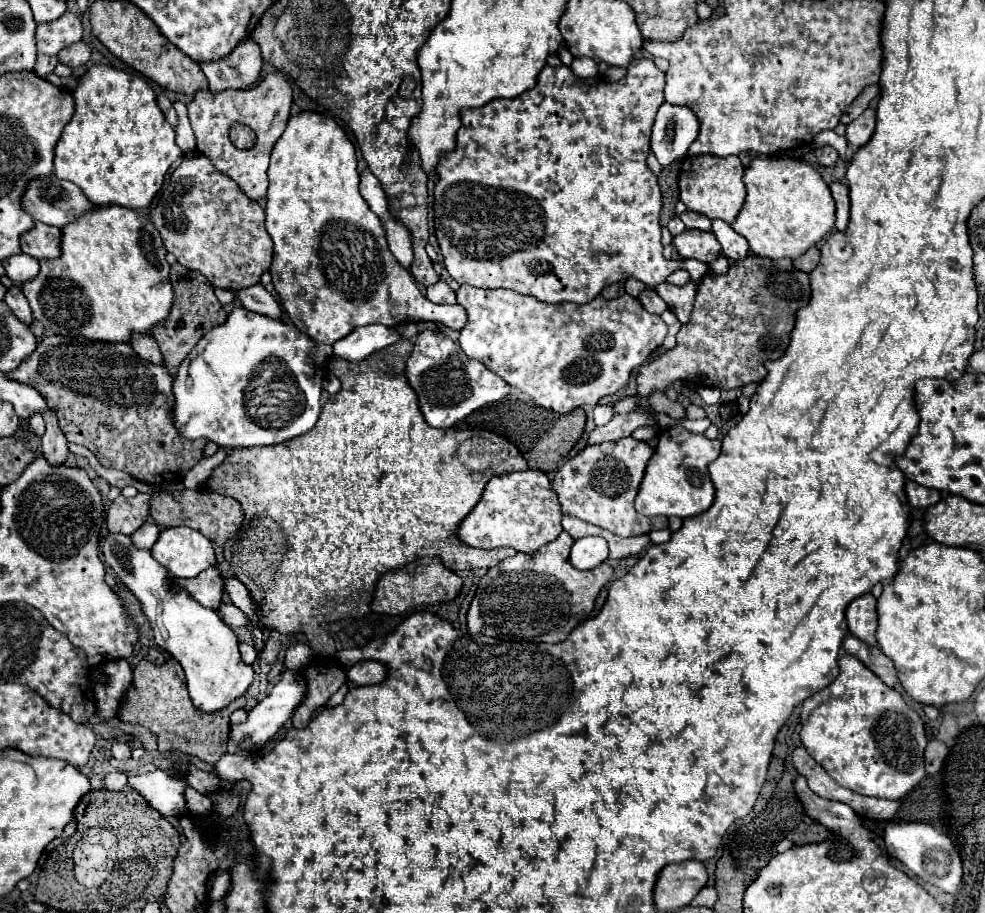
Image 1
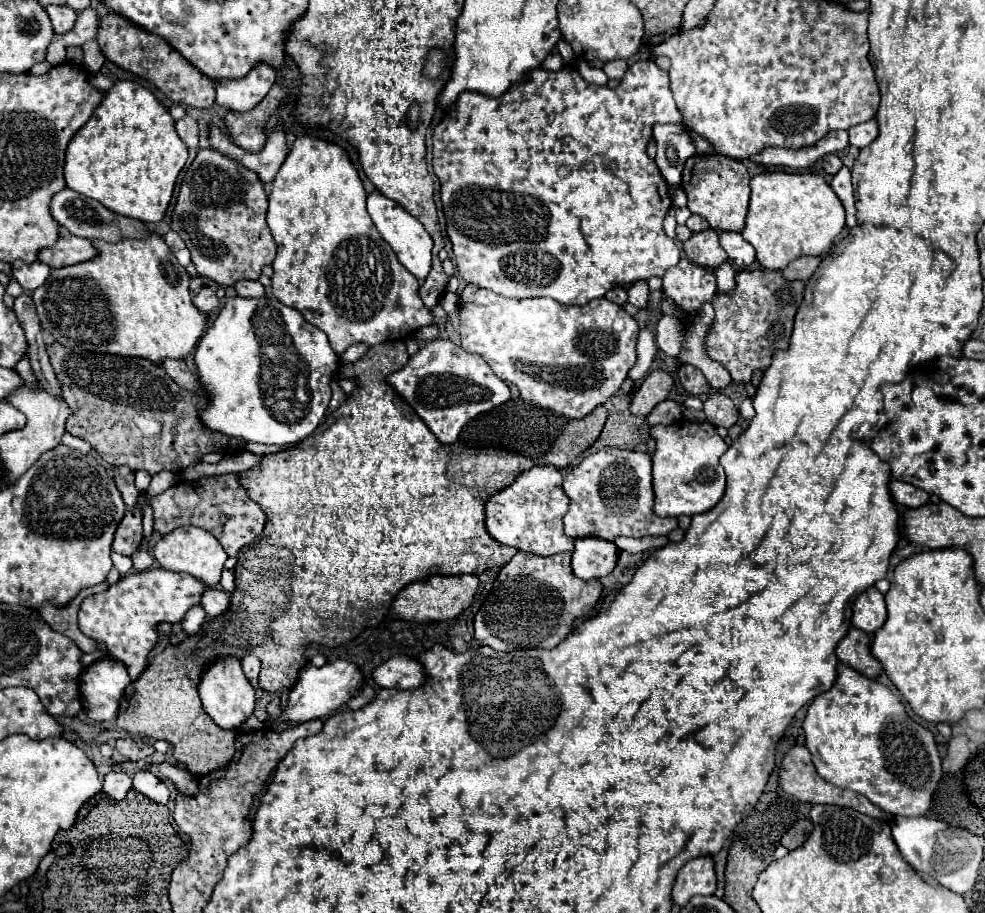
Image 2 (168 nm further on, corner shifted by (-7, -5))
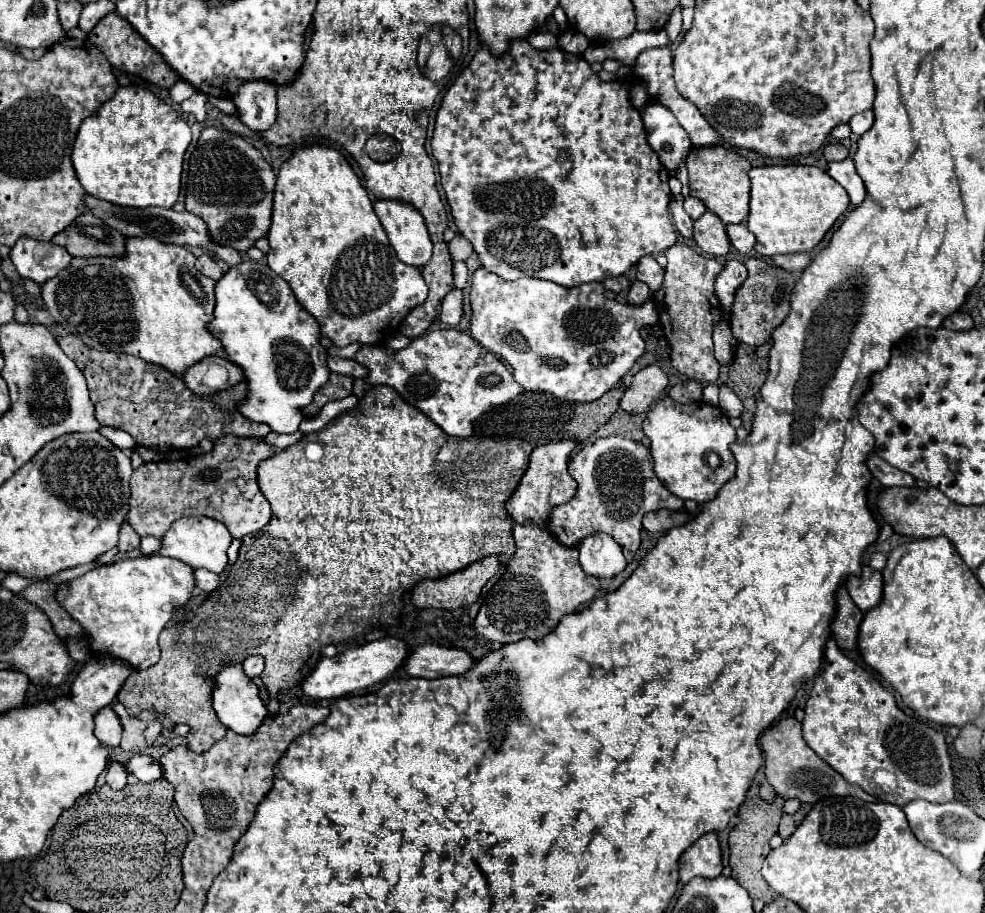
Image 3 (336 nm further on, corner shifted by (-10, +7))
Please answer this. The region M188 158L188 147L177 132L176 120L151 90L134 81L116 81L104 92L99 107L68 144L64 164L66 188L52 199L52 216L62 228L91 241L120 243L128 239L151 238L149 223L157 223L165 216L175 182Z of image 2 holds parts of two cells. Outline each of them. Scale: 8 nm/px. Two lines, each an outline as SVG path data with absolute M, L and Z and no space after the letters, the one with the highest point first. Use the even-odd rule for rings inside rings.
M116 81L66 150L66 188L122 216L157 223L167 212L179 172L189 151L168 109L141 84Z
M65 188L55 194L51 202L52 216L75 236L88 240L100 240L104 243L120 243L122 240L128 239L148 239L153 236L149 223L141 221L136 217L122 216L111 212L105 208L103 204L87 198L87 196L79 195L69 188Z

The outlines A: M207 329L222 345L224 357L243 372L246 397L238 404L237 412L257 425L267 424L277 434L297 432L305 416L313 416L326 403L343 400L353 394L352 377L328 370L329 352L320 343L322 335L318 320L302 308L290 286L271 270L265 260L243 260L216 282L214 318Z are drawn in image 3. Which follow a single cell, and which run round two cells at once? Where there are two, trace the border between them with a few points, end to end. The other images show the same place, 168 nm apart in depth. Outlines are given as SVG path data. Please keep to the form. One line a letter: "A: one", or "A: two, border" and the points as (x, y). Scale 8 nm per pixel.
A: two, border (330, 372), (329, 378), (314, 394), (313, 400), (302, 411), (305, 415)

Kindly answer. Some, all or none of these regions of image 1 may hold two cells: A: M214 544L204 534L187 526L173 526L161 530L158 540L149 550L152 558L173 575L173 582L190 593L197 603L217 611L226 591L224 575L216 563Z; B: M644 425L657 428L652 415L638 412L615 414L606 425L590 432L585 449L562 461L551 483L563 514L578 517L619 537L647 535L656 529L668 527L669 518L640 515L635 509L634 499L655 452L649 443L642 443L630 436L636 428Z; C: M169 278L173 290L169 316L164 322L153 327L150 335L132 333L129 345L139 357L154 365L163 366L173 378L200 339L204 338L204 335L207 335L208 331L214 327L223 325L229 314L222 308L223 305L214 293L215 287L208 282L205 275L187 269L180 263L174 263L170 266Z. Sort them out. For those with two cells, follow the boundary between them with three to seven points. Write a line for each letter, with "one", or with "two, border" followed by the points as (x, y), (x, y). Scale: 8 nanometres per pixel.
A: two, border (215, 562), (204, 568), (194, 577), (180, 580), (177, 577), (173, 578)
B: two, border (629, 436), (608, 441), (587, 446)
C: two, border (150, 334), (162, 355), (163, 365)

